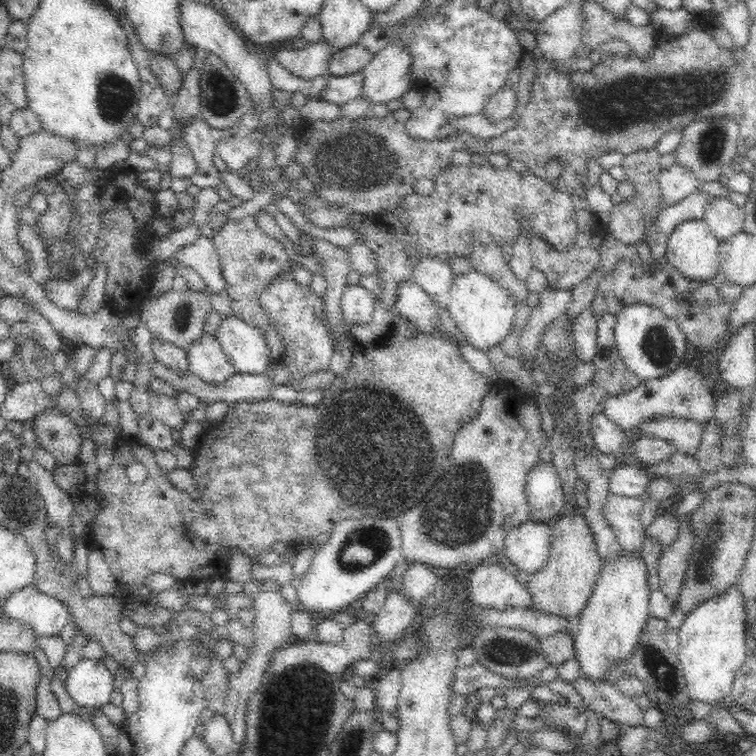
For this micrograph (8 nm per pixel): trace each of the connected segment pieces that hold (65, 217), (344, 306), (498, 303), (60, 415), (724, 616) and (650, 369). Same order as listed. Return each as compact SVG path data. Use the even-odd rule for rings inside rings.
M45 178L37 182L39 192L44 193L50 202L48 212L41 215L41 232L47 238L56 238L62 236L68 231L71 222L71 202L66 192L60 191L56 185L52 186Z
M348 285L341 298L341 312L357 325L370 324L374 320L376 300L362 285Z
M470 269L455 275L453 286L449 290L447 309L456 323L456 327L468 338L468 343L486 352L502 342L505 334L513 328L518 310L518 301L512 297L508 288L500 282Z
M52 407L34 417L35 442L51 454L58 466L70 466L78 462L84 435L64 409Z
M738 586L730 588L724 596L702 602L692 614L688 614L678 631L680 661L688 701L709 706L730 702L736 674L746 662L746 625L743 598Z
M645 304L626 306L616 315L614 330L617 353L632 374L642 383L656 378L664 378L678 370L683 357L689 351L689 339L676 323L676 319L666 316L659 308Z

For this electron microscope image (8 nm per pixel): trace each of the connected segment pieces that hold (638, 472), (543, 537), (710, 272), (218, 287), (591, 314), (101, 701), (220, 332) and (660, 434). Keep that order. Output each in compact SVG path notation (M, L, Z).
M617 466L608 474L608 491L625 498L644 496L652 476L648 470L634 466Z
M534 520L509 530L504 552L515 572L533 575L544 568L551 548L551 532L550 523Z
M693 219L681 223L676 228L667 243L665 255L670 267L678 270L690 283L708 283L719 274L718 252L720 243L708 229L703 219Z
M202 236L196 242L192 242L192 245L182 246L173 258L175 264L195 270L199 282L203 282L210 293L218 294L224 291L218 252L211 237Z
M588 305L575 322L574 346L585 363L592 363L598 355L598 322L603 316L598 309Z
M82 659L71 669L67 682L68 695L79 706L102 709L102 706L111 704L114 681L114 673L102 660Z
M234 315L221 317L213 334L222 347L226 361L238 374L258 374L270 367L268 347L261 334Z
M660 415L643 420L637 430L639 438L658 438L669 442L686 456L696 456L706 432L706 423L674 415Z

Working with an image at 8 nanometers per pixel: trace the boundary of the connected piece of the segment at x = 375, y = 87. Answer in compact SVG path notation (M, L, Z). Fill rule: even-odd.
M394 36L361 72L361 98L368 102L369 109L386 106L406 94L412 85L409 68L409 54Z

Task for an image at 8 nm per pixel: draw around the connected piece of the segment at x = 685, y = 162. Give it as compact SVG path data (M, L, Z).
M727 118L690 122L690 126L681 136L674 162L689 170L699 183L723 181L720 172L722 168L731 164L732 157L737 153L738 137L739 126Z

